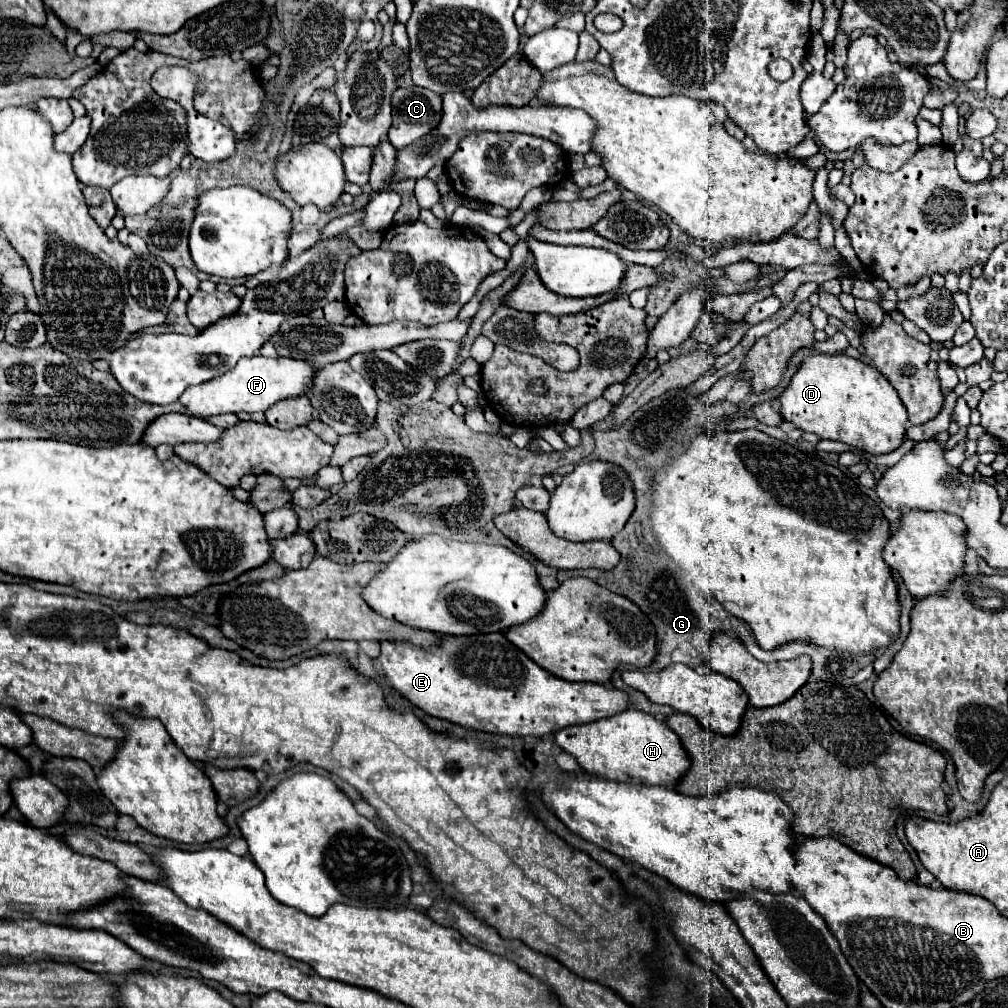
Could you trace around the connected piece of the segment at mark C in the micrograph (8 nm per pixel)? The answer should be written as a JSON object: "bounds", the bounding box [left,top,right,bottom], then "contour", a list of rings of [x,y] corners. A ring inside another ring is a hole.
{"bounds":[389,88,443,150],"contour":[[[399,88],[393,94],[393,126],[389,142],[401,150],[427,136],[443,116],[443,98],[427,88]]]}

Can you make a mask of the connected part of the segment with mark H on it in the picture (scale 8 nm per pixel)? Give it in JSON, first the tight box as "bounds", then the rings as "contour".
{"bounds":[553,708,689,786],"contour":[[[627,708],[609,718],[601,718],[587,724],[563,728],[553,734],[555,742],[577,758],[585,772],[607,776],[611,780],[623,780],[633,784],[659,784],[675,786],[679,776],[687,772],[689,758],[681,748],[679,738],[671,728],[657,720],[653,714]]]}

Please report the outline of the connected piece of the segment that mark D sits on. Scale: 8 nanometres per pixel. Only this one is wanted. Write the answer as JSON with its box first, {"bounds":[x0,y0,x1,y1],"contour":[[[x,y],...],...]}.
{"bounds":[779,354,907,454],"contour":[[[845,354],[807,356],[779,396],[779,404],[783,420],[793,422],[799,430],[855,446],[869,454],[895,450],[907,430],[907,410],[887,378],[873,364]]]}

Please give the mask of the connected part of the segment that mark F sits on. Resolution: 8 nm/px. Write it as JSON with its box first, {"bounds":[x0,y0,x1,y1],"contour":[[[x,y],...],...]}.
{"bounds":[179,356,315,418],"contour":[[[265,356],[241,358],[237,366],[225,372],[223,376],[207,380],[203,384],[189,386],[181,394],[179,402],[185,406],[185,410],[191,416],[199,416],[199,418],[209,418],[225,412],[233,412],[233,414],[259,412],[259,410],[267,410],[279,400],[305,394],[305,390],[311,384],[313,370],[315,368],[311,364],[295,358],[265,358]]]}

